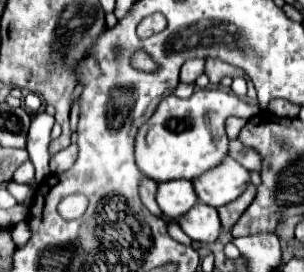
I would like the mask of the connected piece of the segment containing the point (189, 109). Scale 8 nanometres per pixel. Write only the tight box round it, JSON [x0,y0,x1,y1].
[136,89,259,183]

